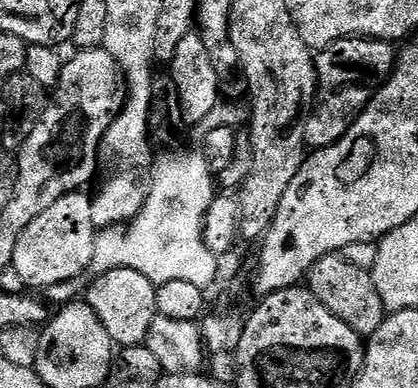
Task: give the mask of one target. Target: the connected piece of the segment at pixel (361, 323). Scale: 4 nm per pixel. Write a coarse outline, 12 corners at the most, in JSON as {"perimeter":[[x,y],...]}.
{"perimeter":[[321,257],[305,283],[329,313],[370,337],[385,318],[368,268]]}

